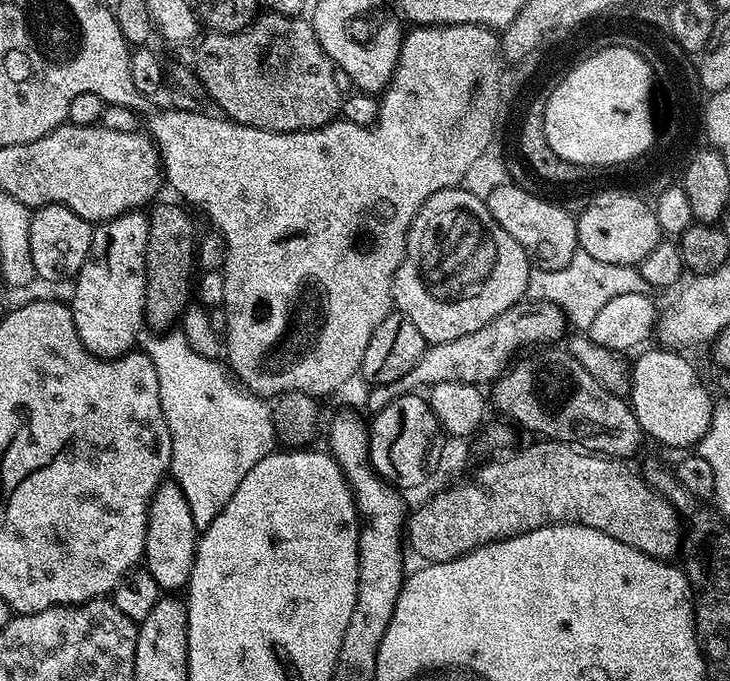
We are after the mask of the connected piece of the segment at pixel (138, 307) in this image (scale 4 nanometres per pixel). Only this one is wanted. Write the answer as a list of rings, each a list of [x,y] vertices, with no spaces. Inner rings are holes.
[[[143,211],[127,212],[113,220],[95,225],[92,233],[90,254],[80,273],[74,277],[76,289],[72,292],[70,307],[78,338],[90,354],[103,360],[112,360],[115,356],[125,356],[137,347],[140,327],[145,327],[144,299],[146,298],[146,242],[148,241],[148,218]]]

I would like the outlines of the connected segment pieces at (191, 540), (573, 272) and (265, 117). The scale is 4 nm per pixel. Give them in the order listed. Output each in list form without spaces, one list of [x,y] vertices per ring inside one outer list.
[[[174,482],[161,484],[159,490],[152,495],[148,504],[148,525],[146,526],[146,546],[144,547],[143,567],[157,582],[161,593],[176,594],[187,589],[188,579],[196,561],[196,545],[198,543],[198,530],[194,526],[194,518],[190,514],[190,502],[186,502],[186,494]]]
[[[577,249],[574,257],[570,262],[560,268],[541,268],[535,267],[531,269],[528,274],[527,290],[525,297],[532,302],[546,301],[548,304],[558,305],[565,314],[565,319],[569,322],[569,325],[578,327],[578,330],[587,330],[595,319],[595,315],[599,310],[602,310],[606,303],[610,302],[613,298],[618,298],[623,294],[642,294],[651,295],[653,289],[649,286],[649,283],[642,278],[642,274],[635,265],[620,264],[620,263],[608,263],[601,262],[598,258],[592,258],[590,254],[585,251]]]
[[[268,10],[236,33],[209,31],[207,35],[195,45],[194,71],[199,87],[208,91],[209,98],[221,108],[217,109],[227,119],[271,132],[305,132],[308,128],[330,124],[340,116],[342,91],[336,81],[338,69],[326,50],[322,50],[322,42],[318,42],[318,34],[314,34],[307,19]]]

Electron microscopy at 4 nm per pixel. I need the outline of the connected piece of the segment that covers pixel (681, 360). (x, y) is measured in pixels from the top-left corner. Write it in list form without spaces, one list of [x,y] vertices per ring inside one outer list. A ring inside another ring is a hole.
[[[663,346],[655,347],[644,350],[649,352],[641,351],[641,356],[631,361],[632,413],[638,418],[640,428],[649,441],[657,440],[668,448],[695,449],[706,430],[710,430],[714,399],[700,381],[695,366],[684,357],[687,355]]]

